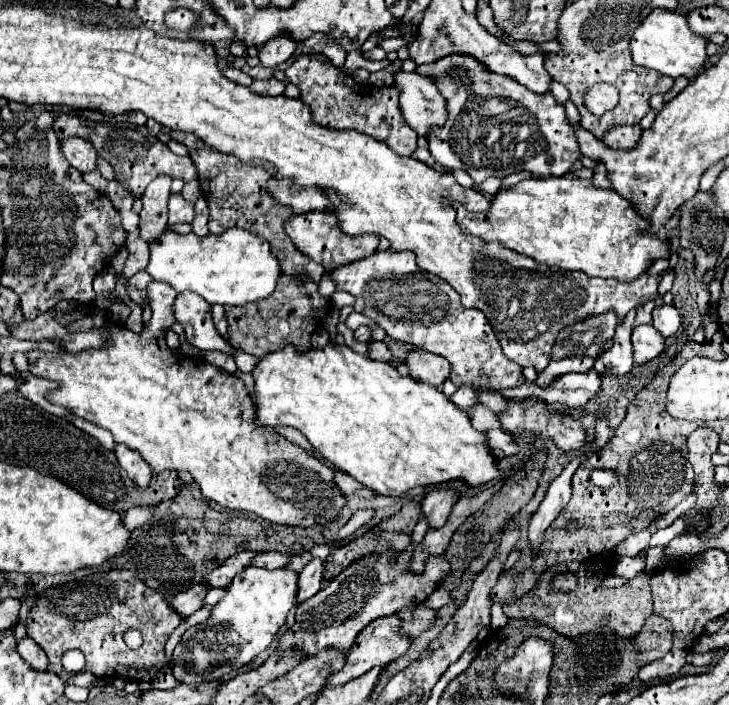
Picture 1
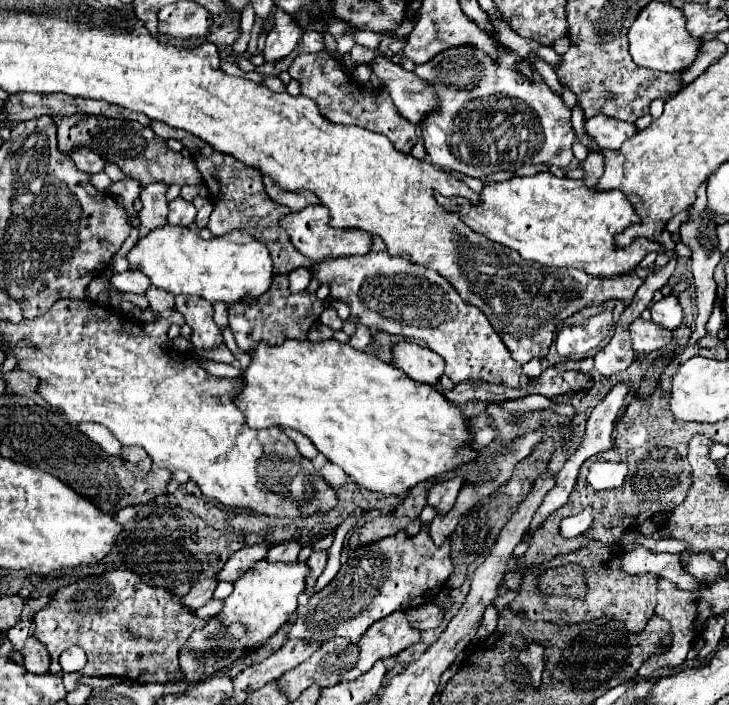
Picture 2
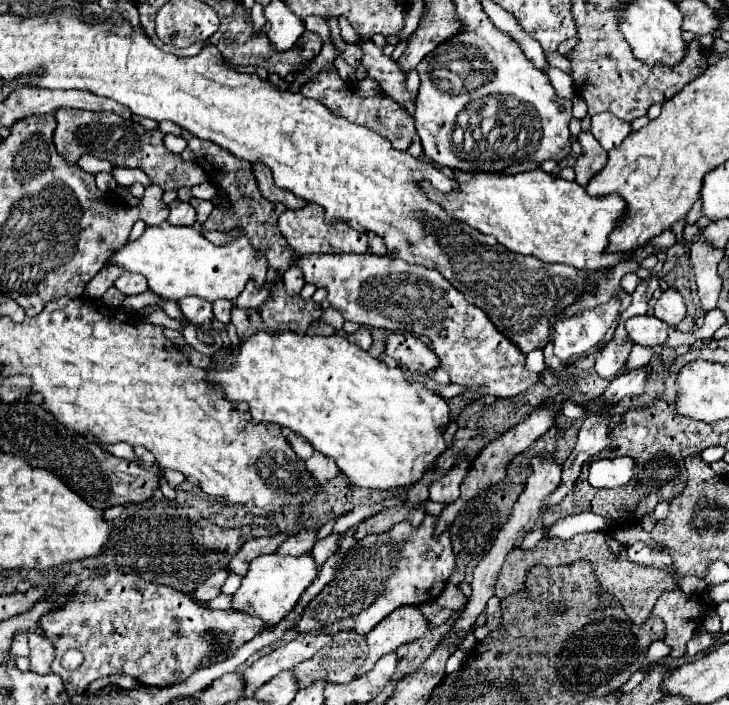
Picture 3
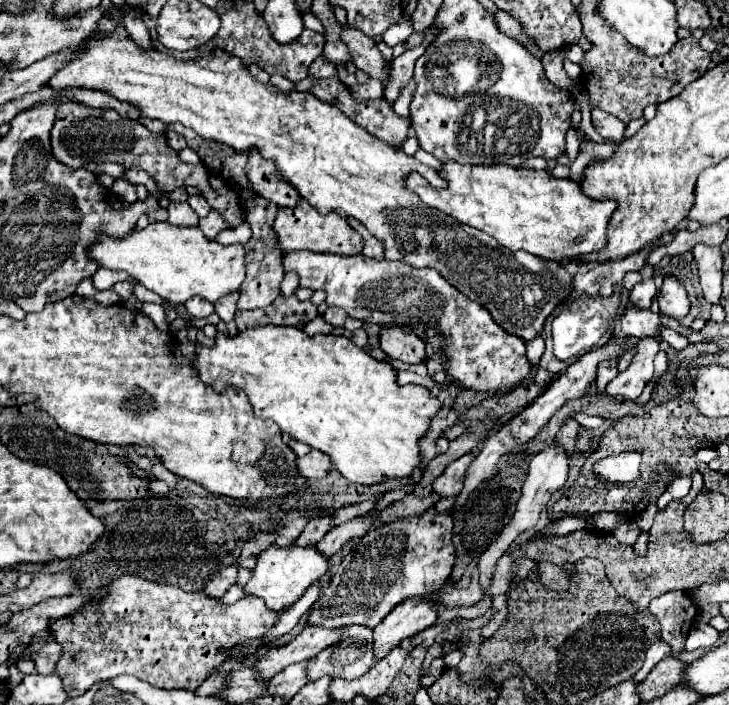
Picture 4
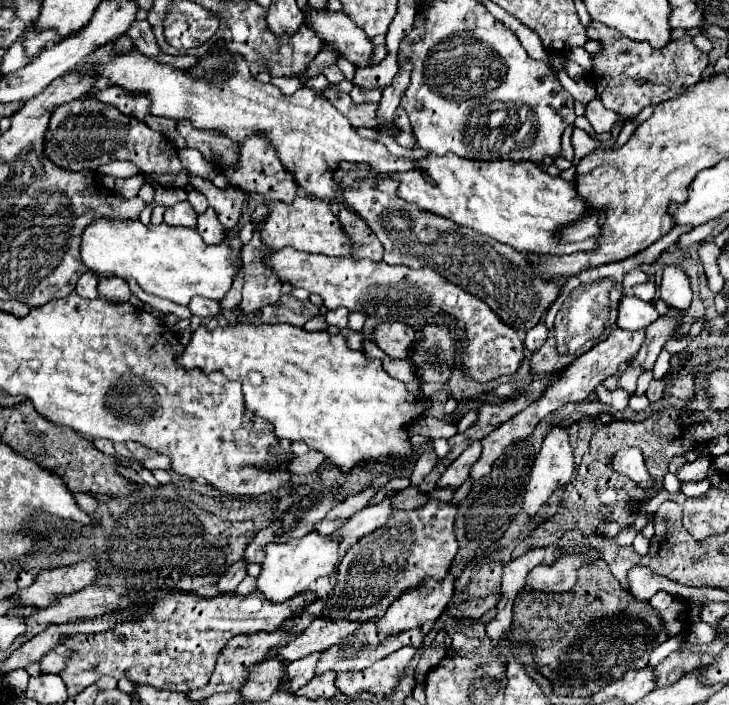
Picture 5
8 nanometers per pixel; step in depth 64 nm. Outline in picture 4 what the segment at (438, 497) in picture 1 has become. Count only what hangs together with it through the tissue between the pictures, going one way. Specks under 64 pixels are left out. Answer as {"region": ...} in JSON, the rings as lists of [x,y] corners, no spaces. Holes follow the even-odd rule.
{"region":[[[466,454],[458,460],[454,460],[434,482],[432,482],[432,492],[436,492],[440,498],[450,498],[450,496],[458,496],[460,494],[460,484],[464,480],[464,472],[468,468],[468,464],[474,460],[472,454]]]}

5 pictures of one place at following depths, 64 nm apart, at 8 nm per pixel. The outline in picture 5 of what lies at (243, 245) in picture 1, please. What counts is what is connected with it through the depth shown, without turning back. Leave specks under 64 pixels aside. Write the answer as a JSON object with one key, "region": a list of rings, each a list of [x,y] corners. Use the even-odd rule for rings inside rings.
{"region":[[[98,218],[94,224],[90,224],[84,230],[82,236],[82,260],[94,274],[116,274],[120,278],[134,278],[142,290],[148,294],[156,294],[160,298],[166,298],[176,304],[188,304],[192,296],[204,296],[210,300],[222,300],[224,294],[230,290],[238,268],[240,258],[230,250],[226,242],[220,244],[206,244],[196,228],[176,228],[168,224],[148,224],[144,226],[140,220],[104,220]]]}

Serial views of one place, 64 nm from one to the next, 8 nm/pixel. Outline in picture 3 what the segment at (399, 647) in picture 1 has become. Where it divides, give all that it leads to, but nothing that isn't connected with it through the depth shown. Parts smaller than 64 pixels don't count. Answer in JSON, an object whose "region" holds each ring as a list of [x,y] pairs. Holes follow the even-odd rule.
{"region":[[[398,608],[396,612],[392,612],[392,616],[388,616],[388,620],[380,620],[380,624],[376,624],[372,632],[368,632],[366,660],[358,668],[356,676],[364,676],[368,670],[372,670],[374,662],[380,656],[396,652],[398,646],[422,638],[426,630],[428,622],[418,608]]]}

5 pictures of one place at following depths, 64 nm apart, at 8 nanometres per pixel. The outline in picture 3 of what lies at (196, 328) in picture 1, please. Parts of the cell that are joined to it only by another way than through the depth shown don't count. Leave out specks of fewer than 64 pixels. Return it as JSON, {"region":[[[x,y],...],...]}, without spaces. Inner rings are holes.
{"region":[[[190,296],[184,300],[178,300],[178,306],[190,324],[200,326],[204,334],[212,332],[212,316],[214,314],[212,314],[212,304],[208,300],[200,300],[196,296]]]}

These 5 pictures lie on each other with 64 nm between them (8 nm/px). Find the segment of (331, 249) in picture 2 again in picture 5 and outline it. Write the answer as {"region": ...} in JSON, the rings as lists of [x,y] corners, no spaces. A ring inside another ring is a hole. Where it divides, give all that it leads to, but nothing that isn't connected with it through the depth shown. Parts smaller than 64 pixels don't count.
{"region":[[[298,196],[292,206],[272,204],[268,220],[260,224],[260,236],[274,250],[292,246],[302,252],[326,256],[348,256],[352,252],[352,242],[344,234],[344,228],[340,226],[338,216],[332,212],[330,204],[324,200],[308,200],[308,196]]]}

